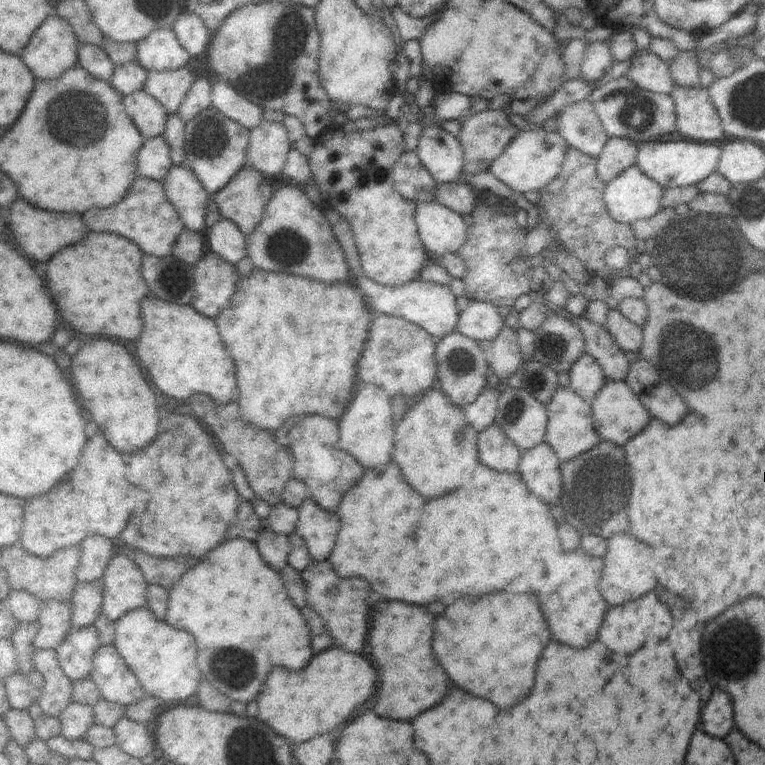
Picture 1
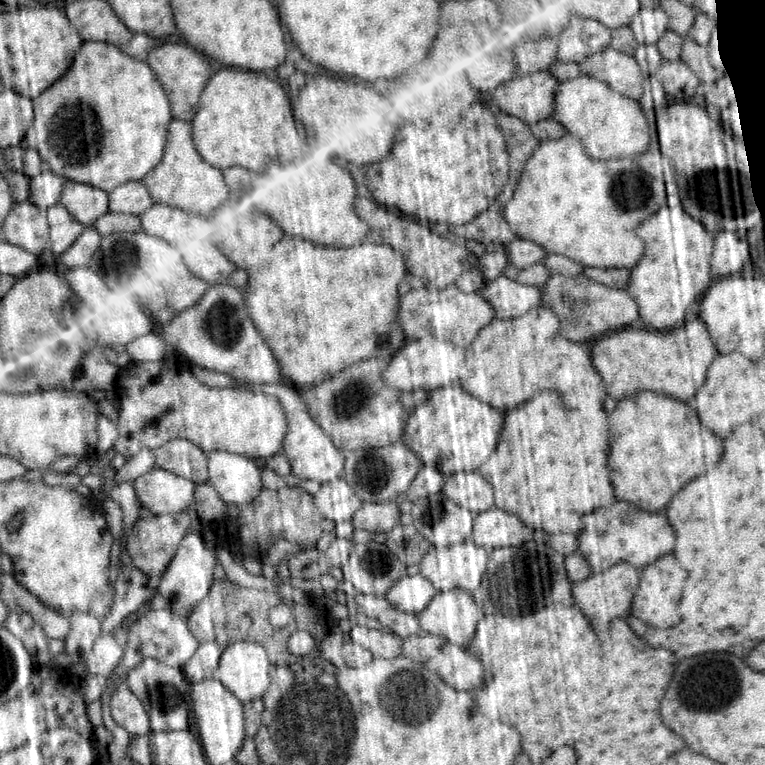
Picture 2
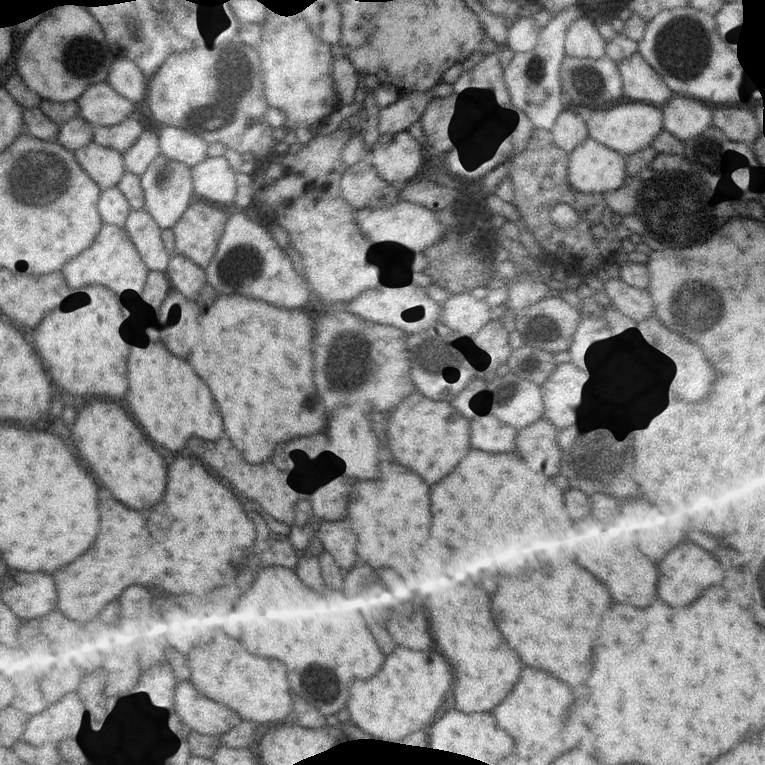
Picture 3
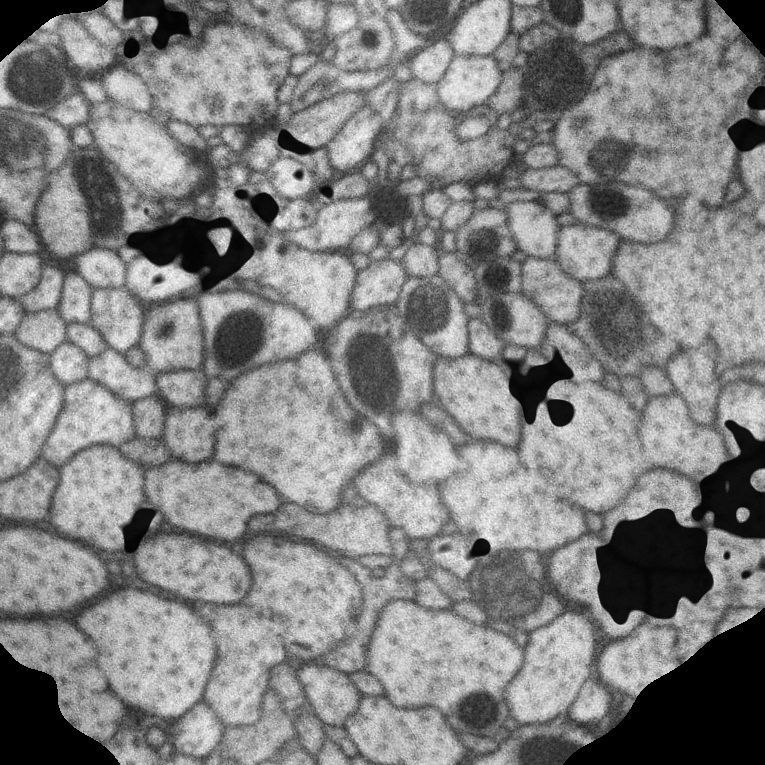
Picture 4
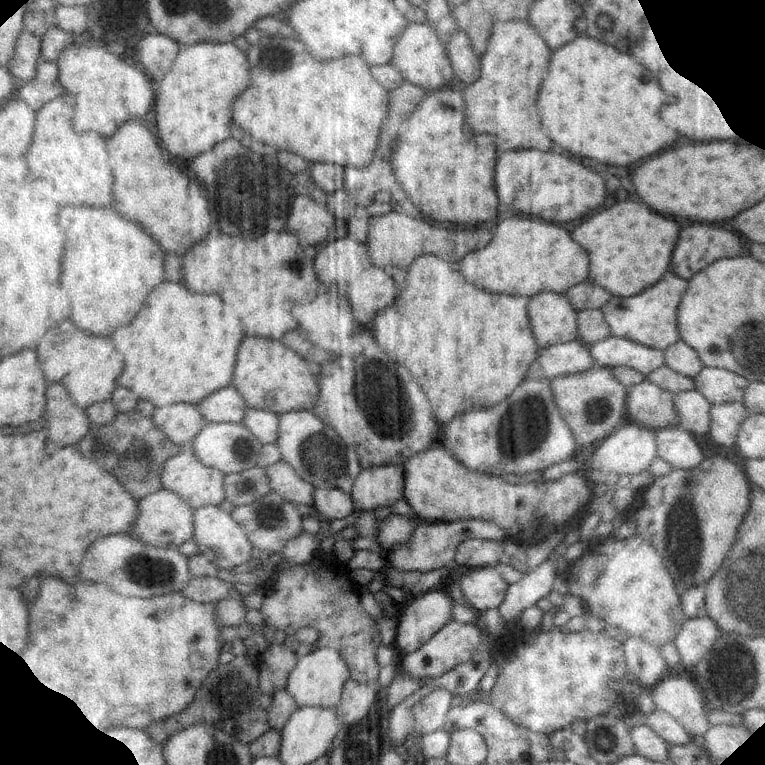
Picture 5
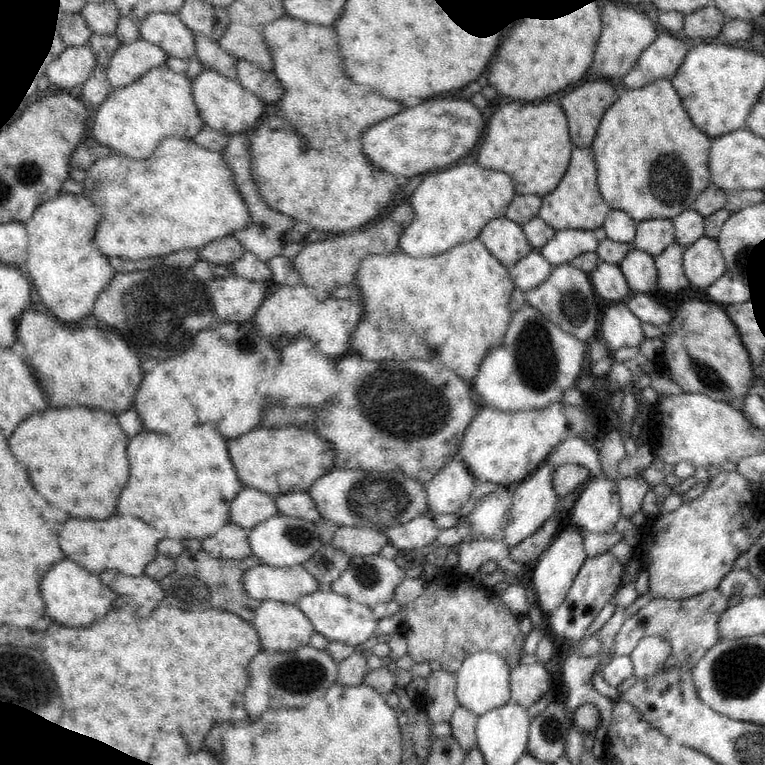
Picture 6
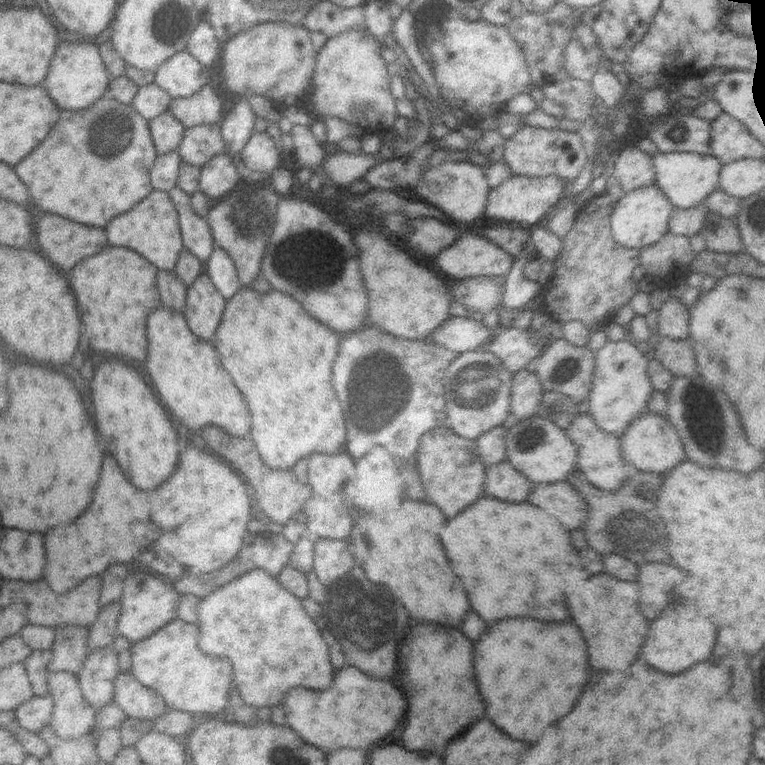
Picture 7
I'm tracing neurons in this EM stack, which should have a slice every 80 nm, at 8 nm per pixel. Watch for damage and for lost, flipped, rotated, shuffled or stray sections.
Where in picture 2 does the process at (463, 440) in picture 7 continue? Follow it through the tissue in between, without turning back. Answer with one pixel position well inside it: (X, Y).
(454, 433)

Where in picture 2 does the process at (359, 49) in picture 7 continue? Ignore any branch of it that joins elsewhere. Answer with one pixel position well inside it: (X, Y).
(35, 431)

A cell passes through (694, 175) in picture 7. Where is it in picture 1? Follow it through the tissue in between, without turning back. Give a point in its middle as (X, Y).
(671, 163)

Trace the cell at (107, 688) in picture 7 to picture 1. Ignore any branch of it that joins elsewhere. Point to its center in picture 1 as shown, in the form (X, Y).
(77, 652)

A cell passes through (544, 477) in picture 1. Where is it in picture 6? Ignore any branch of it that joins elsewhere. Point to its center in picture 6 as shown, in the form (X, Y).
(230, 544)

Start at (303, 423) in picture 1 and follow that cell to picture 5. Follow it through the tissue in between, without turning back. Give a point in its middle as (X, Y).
(341, 268)

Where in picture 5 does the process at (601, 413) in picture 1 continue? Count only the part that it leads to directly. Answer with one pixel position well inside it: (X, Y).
(165, 521)

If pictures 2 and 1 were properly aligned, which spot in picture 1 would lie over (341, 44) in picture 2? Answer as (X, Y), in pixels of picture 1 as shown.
(46, 400)

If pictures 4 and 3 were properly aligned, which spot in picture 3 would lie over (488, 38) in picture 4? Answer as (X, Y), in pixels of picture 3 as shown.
(631, 144)

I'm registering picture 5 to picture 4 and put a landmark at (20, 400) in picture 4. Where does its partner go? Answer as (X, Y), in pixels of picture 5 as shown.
(723, 325)

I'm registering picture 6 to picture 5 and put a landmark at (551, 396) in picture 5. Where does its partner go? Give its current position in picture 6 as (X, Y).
(543, 309)

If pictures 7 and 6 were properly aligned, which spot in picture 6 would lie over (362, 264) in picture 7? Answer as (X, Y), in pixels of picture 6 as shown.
(534, 415)

